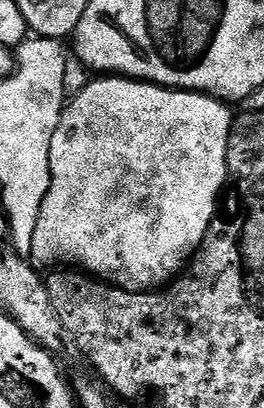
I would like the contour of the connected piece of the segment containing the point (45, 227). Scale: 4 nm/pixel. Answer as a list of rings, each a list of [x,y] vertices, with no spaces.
[[[120,76],[98,77],[90,81],[83,92],[72,95],[71,101],[61,111],[59,128],[55,128],[55,136],[51,138],[51,188],[41,205],[33,246],[28,253],[32,265],[37,268],[80,268],[111,286],[120,286],[122,290],[152,292],[168,286],[188,267],[193,255],[201,247],[207,228],[219,209],[219,199],[226,189],[229,177],[227,144],[235,117],[234,111],[229,110],[232,109],[226,103],[209,94],[196,94],[193,90],[170,90],[168,86],[156,86],[153,82],[139,82],[135,78]]]

